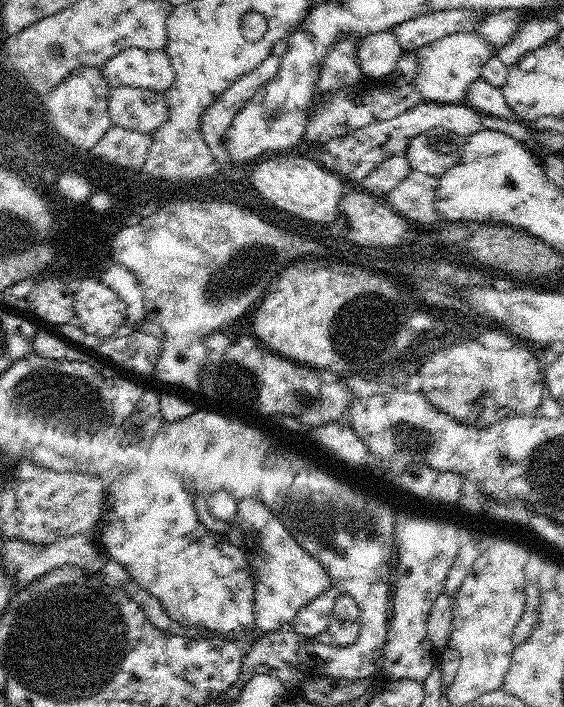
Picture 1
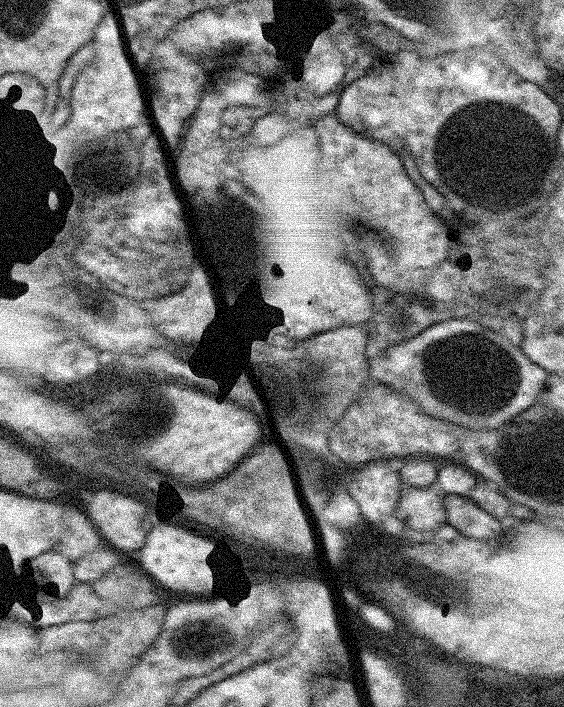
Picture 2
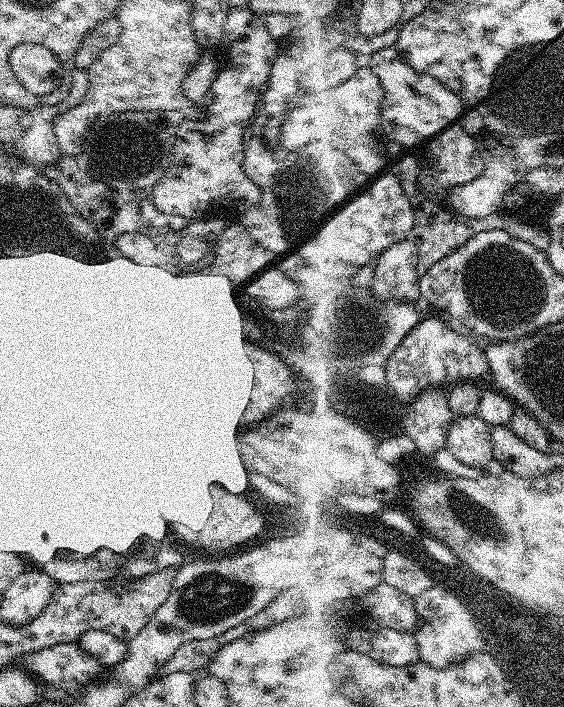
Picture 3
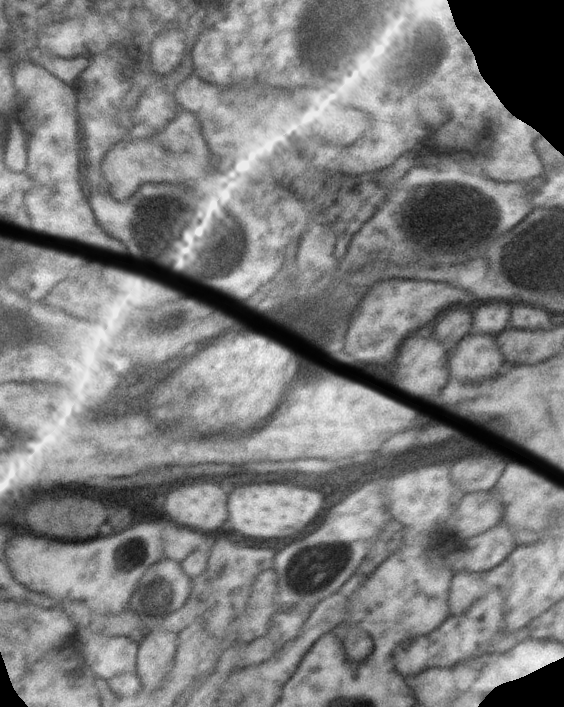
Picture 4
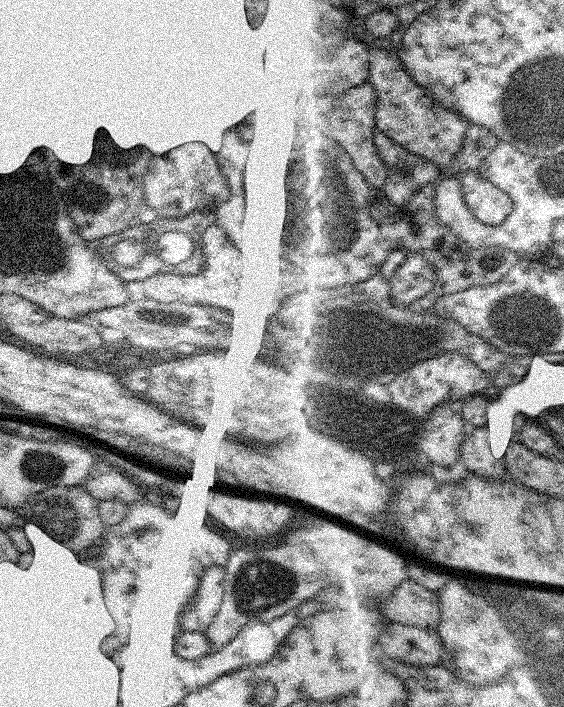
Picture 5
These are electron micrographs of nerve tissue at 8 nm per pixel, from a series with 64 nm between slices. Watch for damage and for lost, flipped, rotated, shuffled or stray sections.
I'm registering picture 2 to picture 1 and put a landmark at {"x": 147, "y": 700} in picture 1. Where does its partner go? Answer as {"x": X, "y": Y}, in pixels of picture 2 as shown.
{"x": 428, "y": 83}

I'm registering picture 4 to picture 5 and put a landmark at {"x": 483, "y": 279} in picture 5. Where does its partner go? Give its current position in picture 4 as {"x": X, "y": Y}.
{"x": 384, "y": 197}

